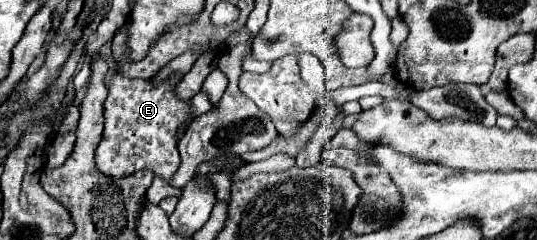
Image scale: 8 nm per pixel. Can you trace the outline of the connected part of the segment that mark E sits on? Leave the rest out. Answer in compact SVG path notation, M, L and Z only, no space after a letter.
M121 74L113 76L105 100L105 130L95 150L95 164L101 174L121 178L149 168L165 182L173 178L181 164L175 132L179 124L193 120L189 102L179 102L173 94L173 82L177 78L181 76L175 74L161 86L153 86L149 80L129 80Z

